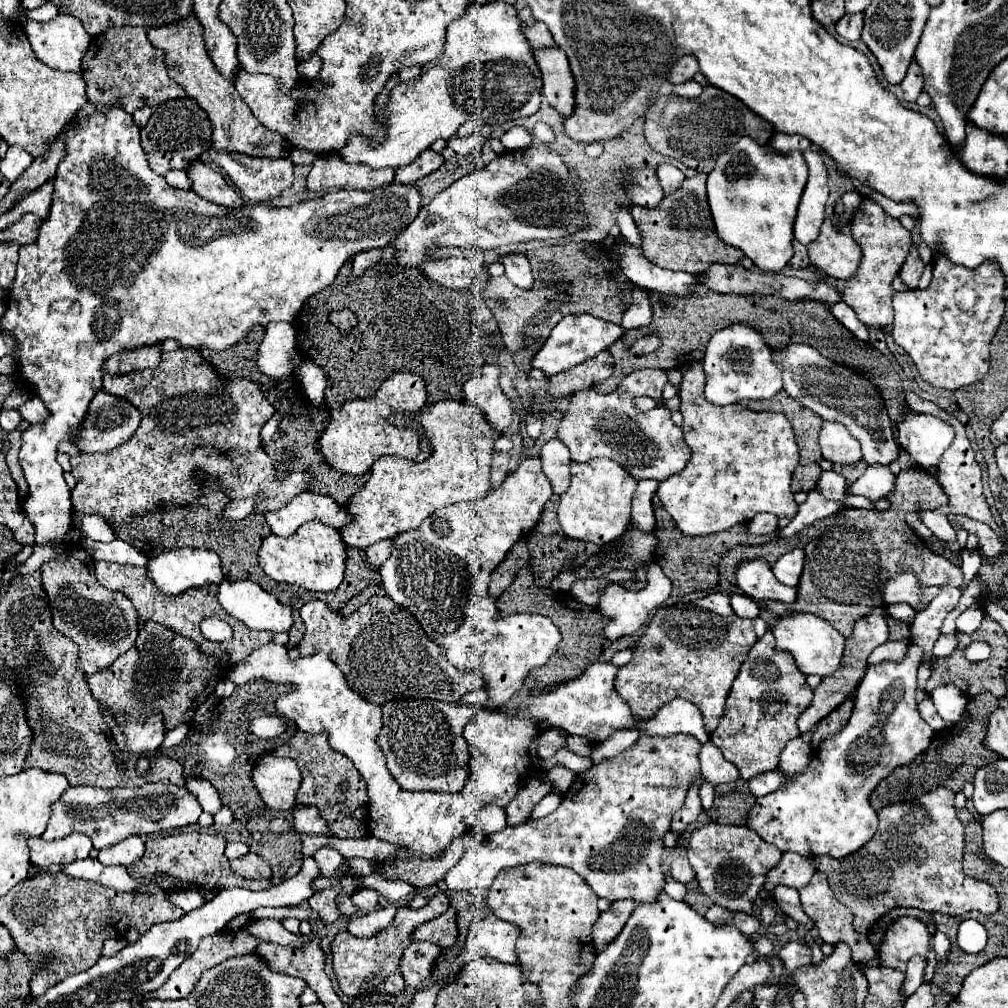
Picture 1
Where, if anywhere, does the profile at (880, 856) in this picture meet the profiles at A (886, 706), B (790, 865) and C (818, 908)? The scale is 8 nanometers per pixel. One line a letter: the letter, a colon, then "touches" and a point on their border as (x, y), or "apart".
A: touches (857, 849)
B: touches (814, 864)
C: touches (841, 903)

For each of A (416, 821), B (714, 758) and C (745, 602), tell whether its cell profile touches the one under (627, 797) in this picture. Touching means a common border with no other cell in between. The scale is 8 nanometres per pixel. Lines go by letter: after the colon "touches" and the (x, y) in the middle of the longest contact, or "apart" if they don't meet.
A: touches (673, 735)
B: touches (699, 764)
C: apart

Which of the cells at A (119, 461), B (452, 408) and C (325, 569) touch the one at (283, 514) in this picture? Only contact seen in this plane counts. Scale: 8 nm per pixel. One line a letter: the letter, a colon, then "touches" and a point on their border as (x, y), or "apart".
A: touches (285, 503)
B: touches (348, 517)
C: touches (302, 524)

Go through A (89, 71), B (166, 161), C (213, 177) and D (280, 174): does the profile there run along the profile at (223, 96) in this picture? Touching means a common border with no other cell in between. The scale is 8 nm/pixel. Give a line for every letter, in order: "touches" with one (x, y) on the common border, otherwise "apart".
A: touches (164, 62)
B: touches (206, 113)
C: apart
D: touches (248, 155)

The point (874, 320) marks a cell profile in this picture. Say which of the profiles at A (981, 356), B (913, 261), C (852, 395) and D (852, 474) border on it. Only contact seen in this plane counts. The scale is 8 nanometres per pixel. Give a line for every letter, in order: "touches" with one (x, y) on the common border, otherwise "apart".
A: touches (893, 307)
B: touches (905, 259)
C: apart
D: apart

